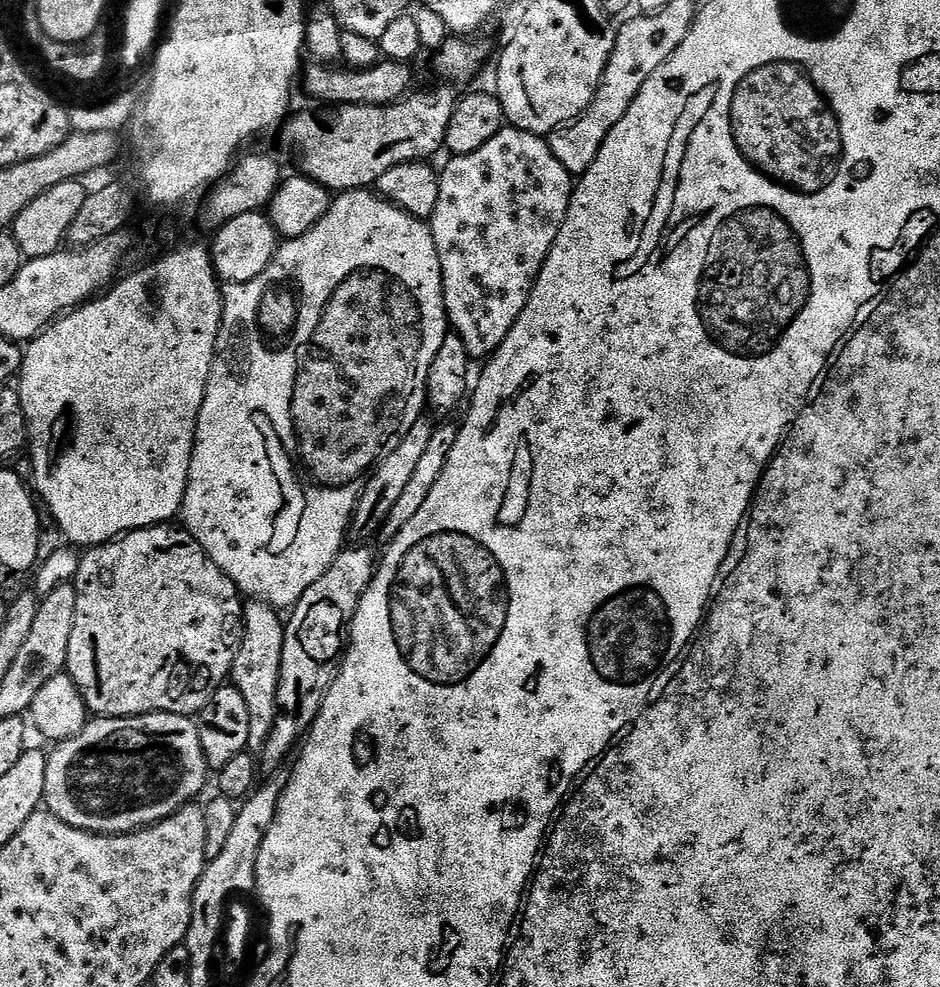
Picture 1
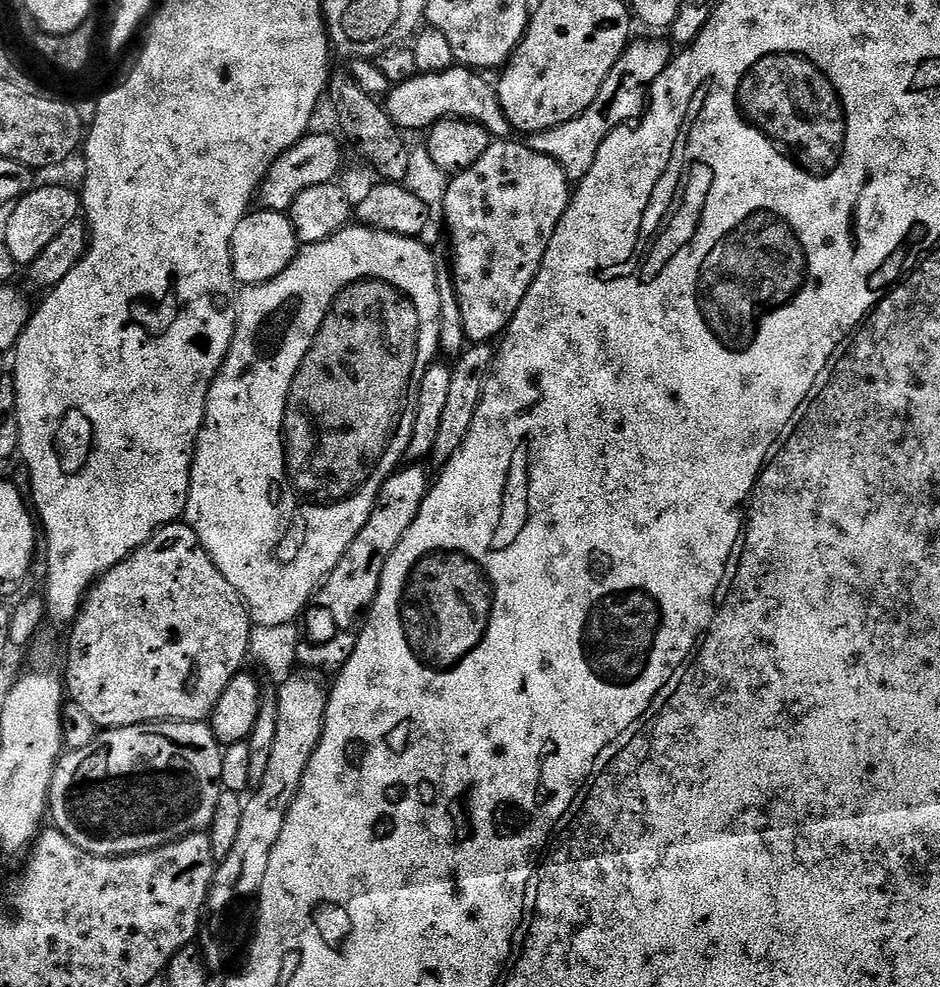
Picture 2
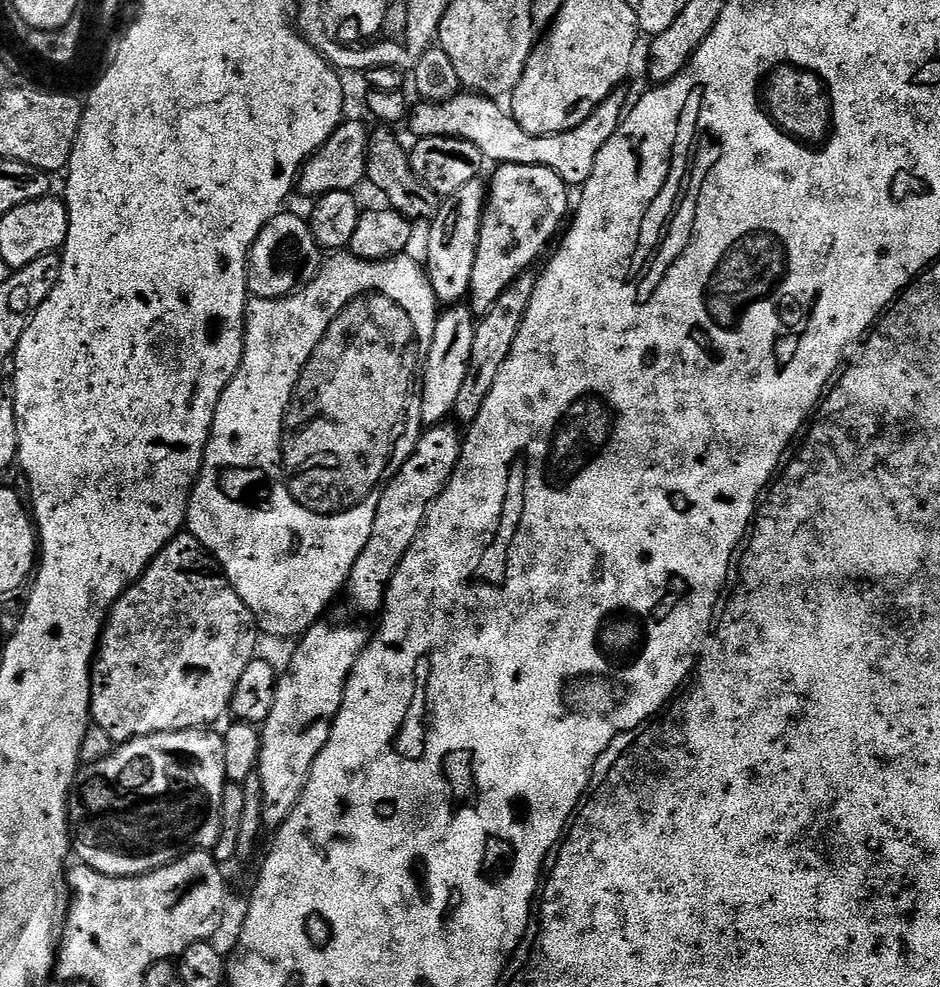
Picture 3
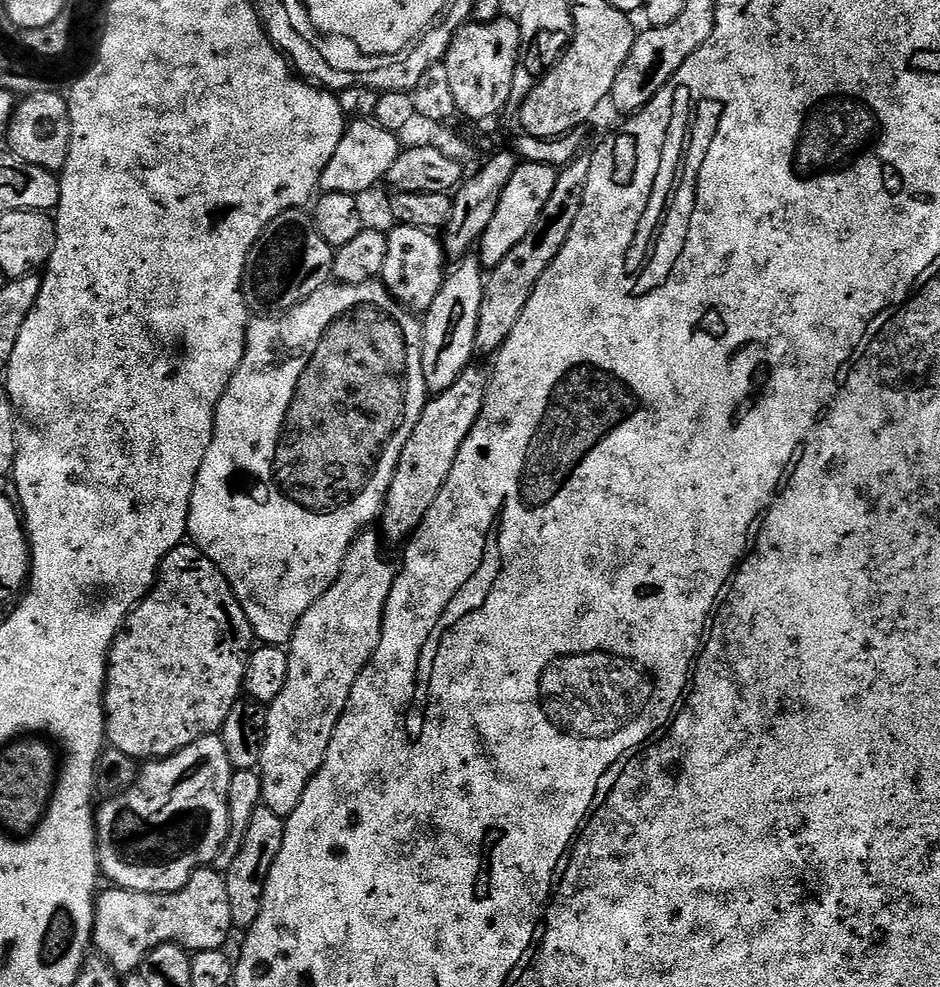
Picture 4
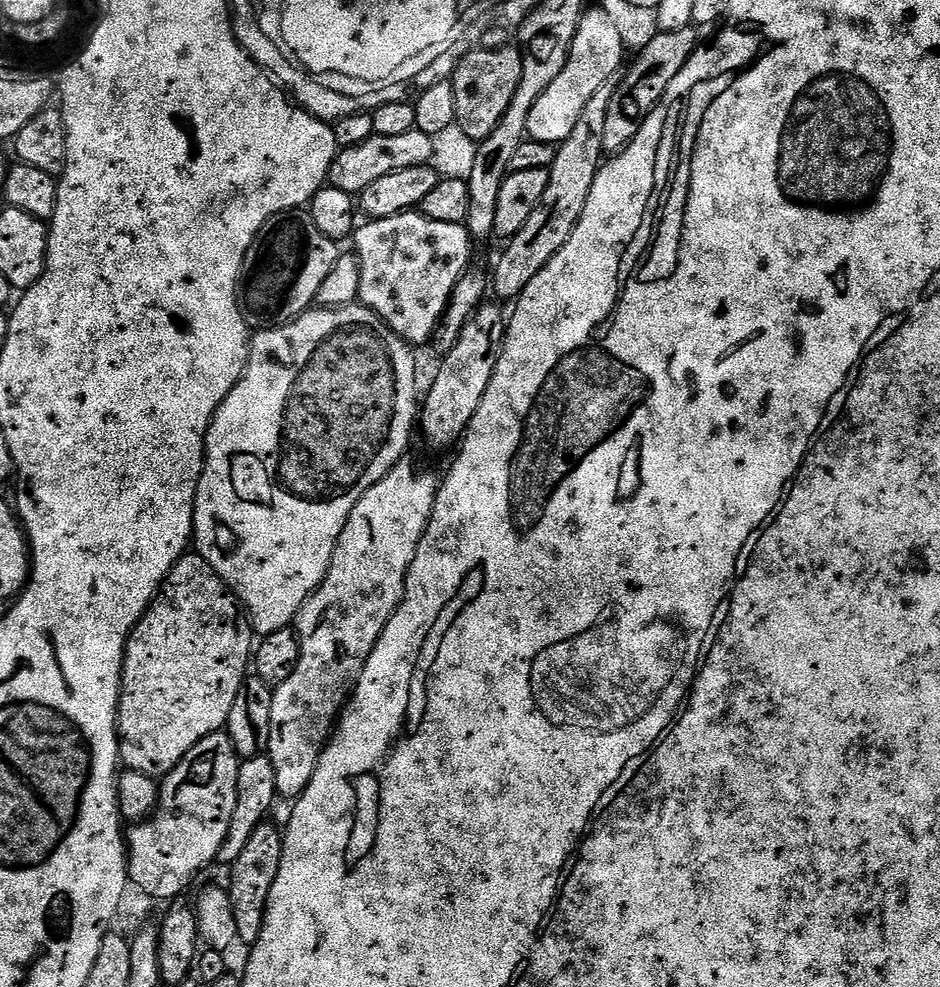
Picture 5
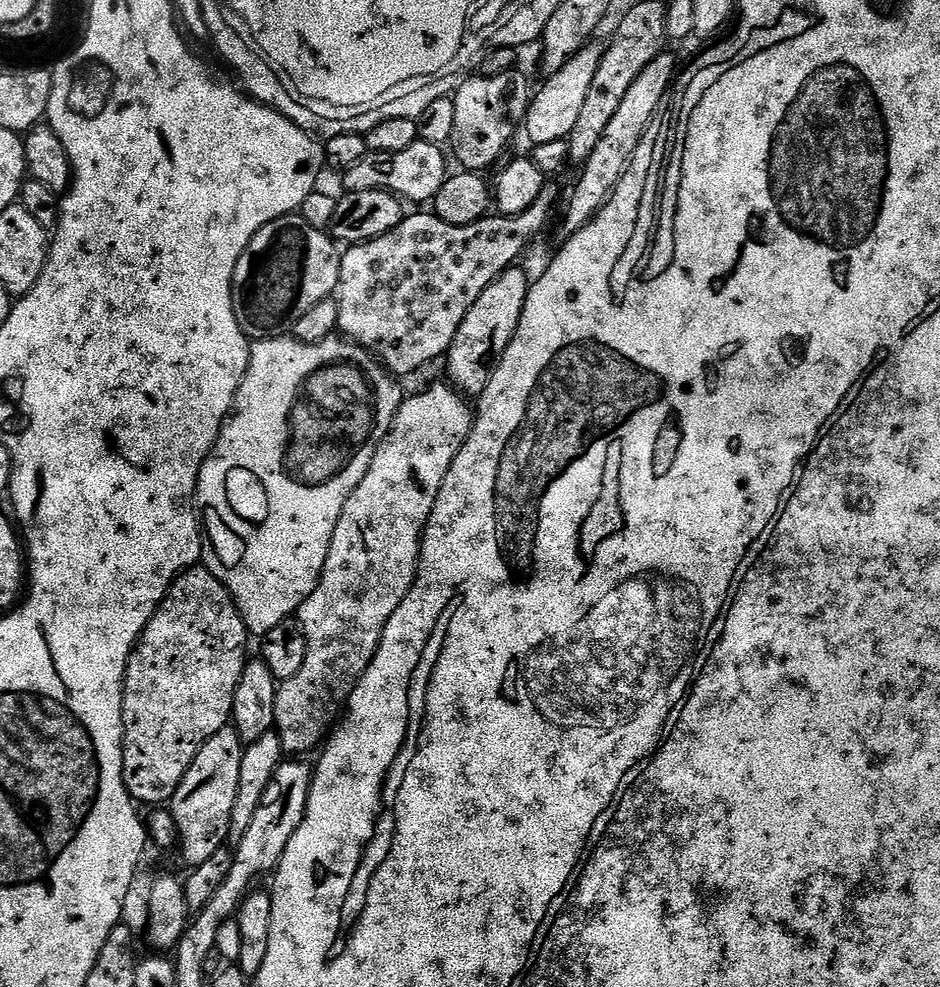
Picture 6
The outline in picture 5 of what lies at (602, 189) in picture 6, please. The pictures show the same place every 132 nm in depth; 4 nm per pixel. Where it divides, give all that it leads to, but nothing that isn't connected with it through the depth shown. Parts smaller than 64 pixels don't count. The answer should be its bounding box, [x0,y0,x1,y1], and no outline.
[602,26,698,153]

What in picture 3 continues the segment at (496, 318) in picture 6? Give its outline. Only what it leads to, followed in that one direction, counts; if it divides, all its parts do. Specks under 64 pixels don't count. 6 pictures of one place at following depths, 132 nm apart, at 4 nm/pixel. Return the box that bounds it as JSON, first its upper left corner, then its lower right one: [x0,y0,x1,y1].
[346,422,462,616]

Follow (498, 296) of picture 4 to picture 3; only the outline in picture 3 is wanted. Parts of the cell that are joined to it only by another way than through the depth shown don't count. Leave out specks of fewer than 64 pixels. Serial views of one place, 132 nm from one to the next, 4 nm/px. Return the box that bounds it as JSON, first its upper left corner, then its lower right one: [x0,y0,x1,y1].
[454,286,529,426]

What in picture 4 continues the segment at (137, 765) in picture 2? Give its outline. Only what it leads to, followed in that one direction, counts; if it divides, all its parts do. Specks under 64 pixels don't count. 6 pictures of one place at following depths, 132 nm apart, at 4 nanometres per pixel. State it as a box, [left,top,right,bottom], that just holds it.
[95,735,234,892]

